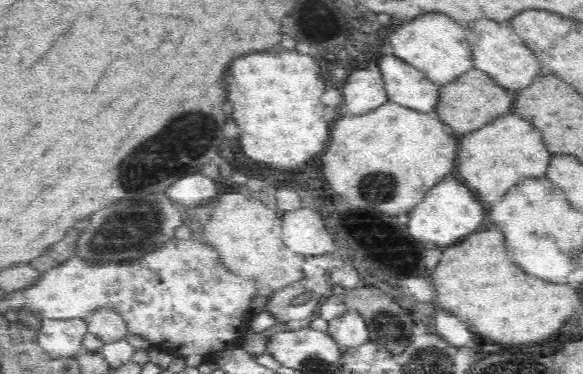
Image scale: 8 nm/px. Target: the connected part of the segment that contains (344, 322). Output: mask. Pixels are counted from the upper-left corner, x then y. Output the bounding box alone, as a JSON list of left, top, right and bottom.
[327,309,369,348]

